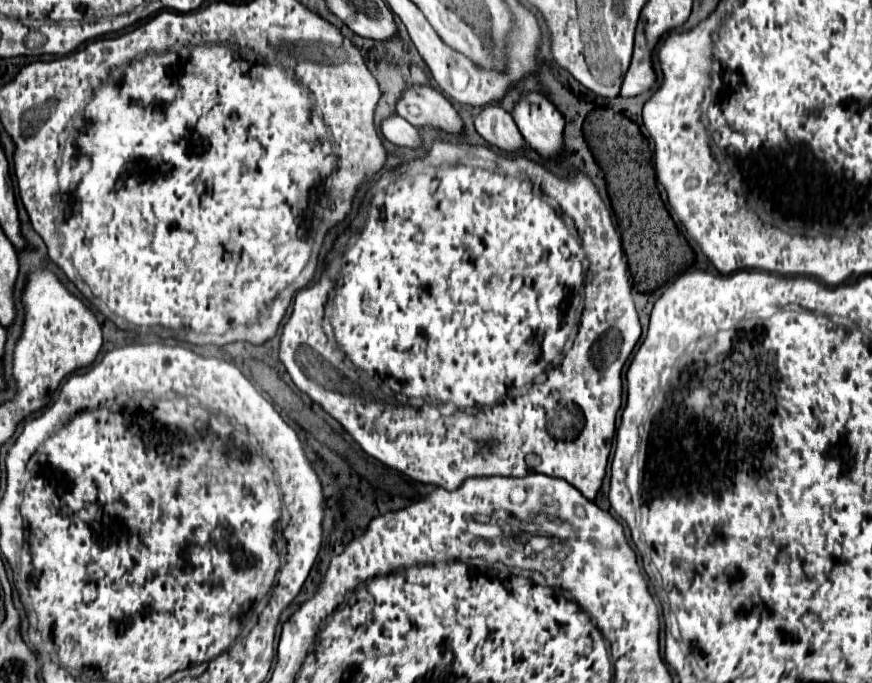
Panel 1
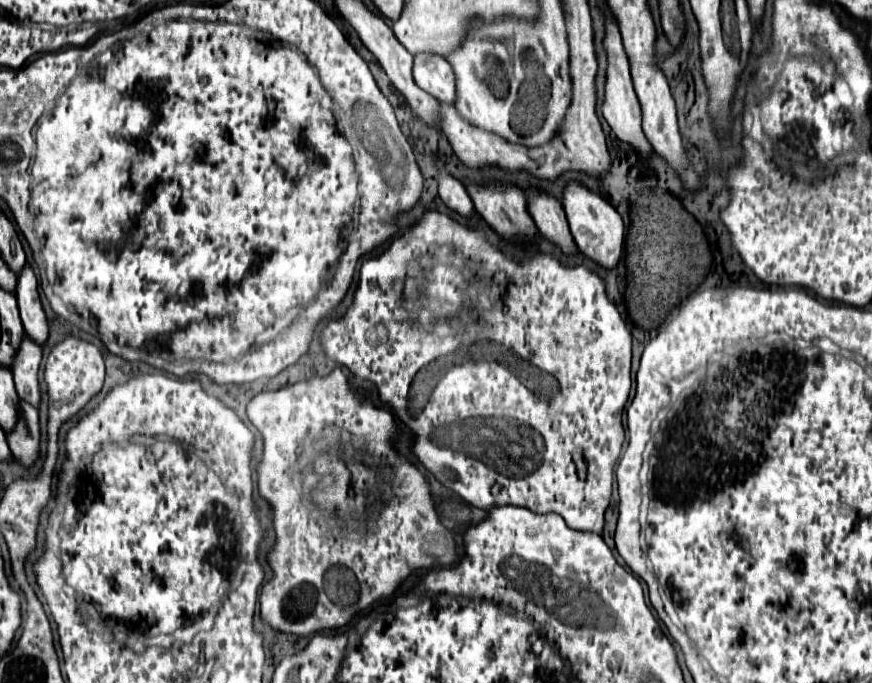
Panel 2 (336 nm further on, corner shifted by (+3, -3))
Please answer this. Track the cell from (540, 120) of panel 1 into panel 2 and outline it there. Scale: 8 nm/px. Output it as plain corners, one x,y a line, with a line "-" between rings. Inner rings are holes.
569,181
563,189
563,209
567,213
567,221
571,227
571,235
577,243
577,247
599,265
613,269
623,253
623,239
625,239
625,227
621,215
615,211
613,205
609,205
603,197
599,197
595,191
591,191
587,185
579,181

